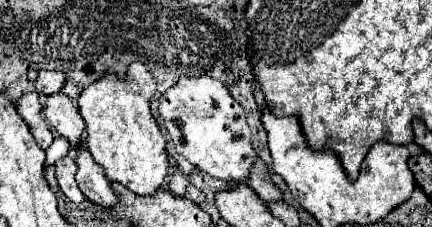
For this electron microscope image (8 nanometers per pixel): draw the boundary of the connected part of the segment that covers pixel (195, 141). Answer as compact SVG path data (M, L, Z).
M205 74L199 78L183 76L159 98L159 102L169 142L181 156L185 156L201 172L207 172L225 184L247 182L251 166L257 160L257 152L251 144L245 110L221 82Z

